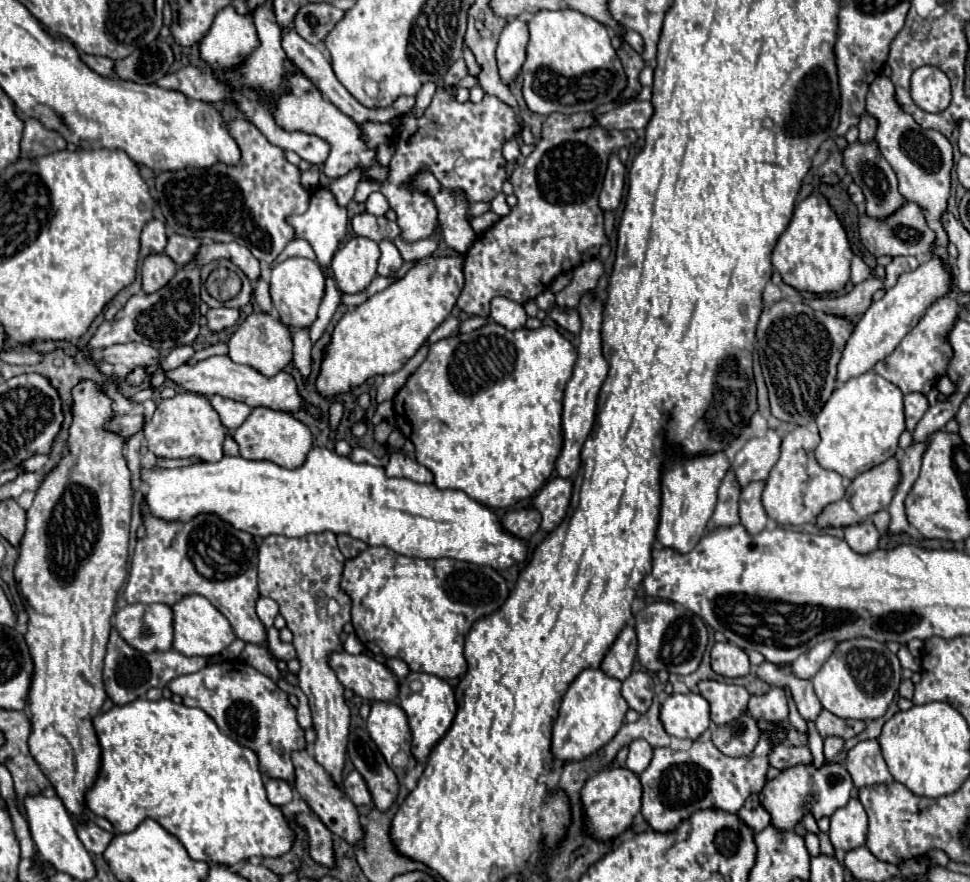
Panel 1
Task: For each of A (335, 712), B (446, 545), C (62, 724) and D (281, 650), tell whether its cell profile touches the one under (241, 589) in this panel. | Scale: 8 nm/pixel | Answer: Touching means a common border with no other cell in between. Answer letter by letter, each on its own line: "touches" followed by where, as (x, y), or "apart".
A: touches (257, 571)
B: touches (195, 516)
C: touches (127, 573)
D: touches (267, 640)

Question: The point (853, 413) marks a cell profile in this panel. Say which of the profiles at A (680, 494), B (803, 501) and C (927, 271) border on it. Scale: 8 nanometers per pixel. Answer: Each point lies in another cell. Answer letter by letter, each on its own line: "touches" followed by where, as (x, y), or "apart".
A: apart
B: touches (820, 464)
C: touches (855, 376)

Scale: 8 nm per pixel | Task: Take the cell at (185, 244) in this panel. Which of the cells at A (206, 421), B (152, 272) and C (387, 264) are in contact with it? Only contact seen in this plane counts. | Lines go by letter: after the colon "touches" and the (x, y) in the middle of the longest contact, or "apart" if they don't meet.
A: apart
B: touches (171, 258)
C: apart

